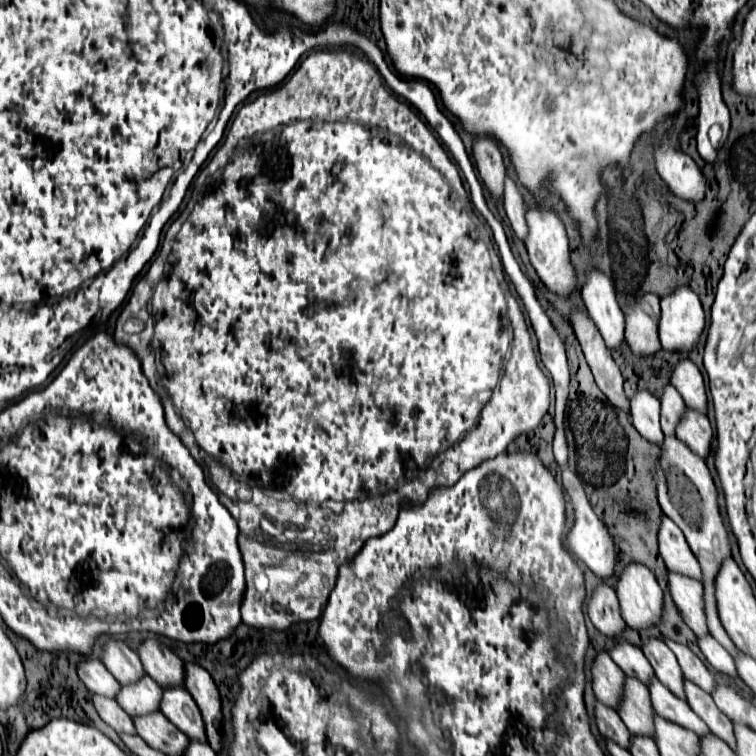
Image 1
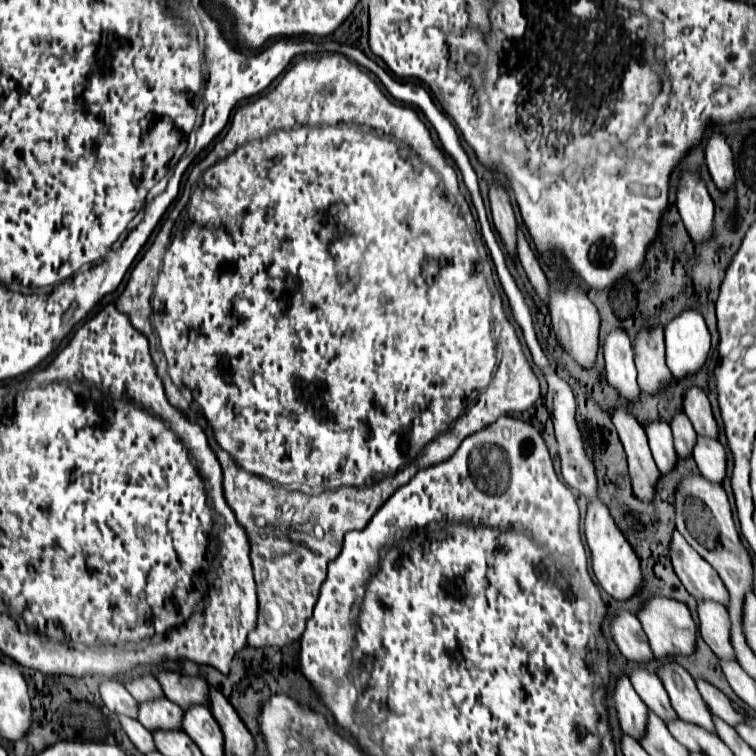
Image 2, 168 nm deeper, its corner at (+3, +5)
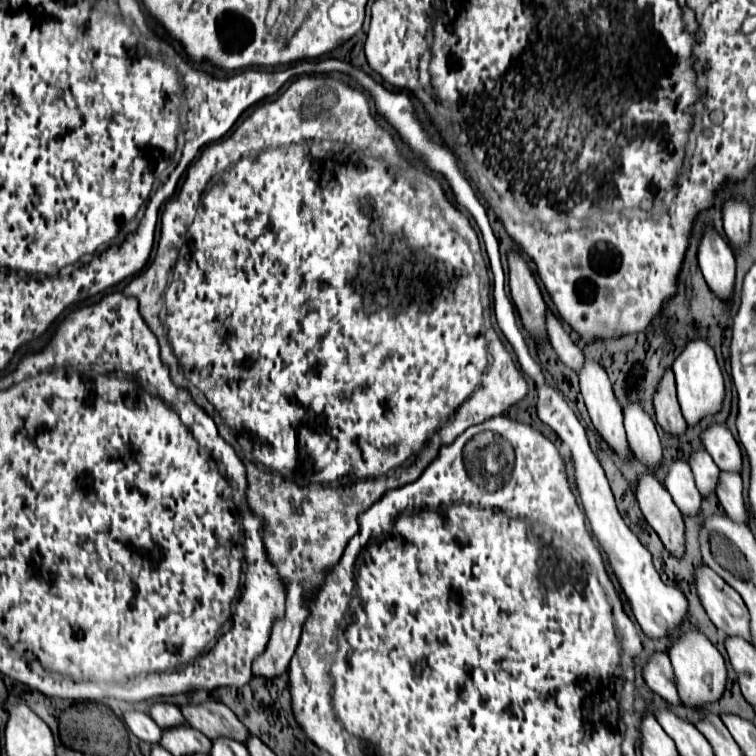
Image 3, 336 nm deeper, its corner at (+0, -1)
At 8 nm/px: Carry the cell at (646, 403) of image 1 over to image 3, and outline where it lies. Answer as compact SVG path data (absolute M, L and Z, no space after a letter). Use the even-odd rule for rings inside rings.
M672 462L668 464L668 474L666 474L666 490L670 492L672 500L680 508L684 516L696 518L700 514L700 504L702 496L696 490L692 470L686 462Z

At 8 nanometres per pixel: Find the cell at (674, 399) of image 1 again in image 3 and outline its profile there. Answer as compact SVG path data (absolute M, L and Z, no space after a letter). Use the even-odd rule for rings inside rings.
M698 450L690 456L690 468L696 478L696 486L704 498L714 494L718 484L718 466L712 462L712 456L706 454L706 450Z

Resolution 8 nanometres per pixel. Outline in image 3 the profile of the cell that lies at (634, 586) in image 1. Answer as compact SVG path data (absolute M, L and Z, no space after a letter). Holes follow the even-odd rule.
M682 632L672 648L670 648L670 662L674 666L674 674L678 680L678 690L684 706L700 708L702 704L718 702L726 692L728 670L722 654L712 646L712 642L702 632Z

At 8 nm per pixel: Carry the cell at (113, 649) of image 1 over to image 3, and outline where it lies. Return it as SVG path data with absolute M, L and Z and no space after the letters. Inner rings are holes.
M154 704L154 706L150 708L150 716L152 716L152 720L154 720L160 728L164 728L164 730L186 724L186 718L182 716L180 708L174 706L174 704Z

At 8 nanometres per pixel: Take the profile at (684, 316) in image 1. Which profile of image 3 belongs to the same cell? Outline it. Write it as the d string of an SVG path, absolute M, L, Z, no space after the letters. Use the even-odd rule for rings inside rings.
M704 340L688 342L688 348L684 352L680 352L680 356L676 358L672 370L676 374L678 400L680 400L682 414L684 414L684 420L686 420L688 426L696 426L702 418L714 416L714 414L720 412L724 396L726 396L724 378L722 378L720 366L716 362L714 350Z

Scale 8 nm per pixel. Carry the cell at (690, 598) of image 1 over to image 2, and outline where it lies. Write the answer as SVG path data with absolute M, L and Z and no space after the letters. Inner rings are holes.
M713 600L697 602L699 614L699 634L707 646L719 658L735 658L729 644L729 616L725 616L725 606Z

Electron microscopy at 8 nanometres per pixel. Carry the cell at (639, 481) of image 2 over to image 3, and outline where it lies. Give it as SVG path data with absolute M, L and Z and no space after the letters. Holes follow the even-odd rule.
M646 472L636 490L636 500L646 522L656 530L664 548L674 556L682 558L686 552L686 532L684 532L684 516L678 506L672 502L668 490L658 482L652 472Z

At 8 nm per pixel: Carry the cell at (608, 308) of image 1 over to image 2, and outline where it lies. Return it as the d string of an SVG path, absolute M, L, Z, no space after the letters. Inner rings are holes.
M613 328L603 340L603 356L607 380L619 390L621 398L633 400L637 394L637 370L633 362L633 350L629 334L623 328Z

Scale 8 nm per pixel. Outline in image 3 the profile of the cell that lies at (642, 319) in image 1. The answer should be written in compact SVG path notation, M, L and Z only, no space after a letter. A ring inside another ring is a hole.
M668 370L664 378L660 380L660 386L656 390L654 398L654 408L656 408L656 418L658 424L662 426L664 432L670 432L674 436L682 436L686 432L686 422L680 412L680 404L676 398L676 384L674 384L674 374Z

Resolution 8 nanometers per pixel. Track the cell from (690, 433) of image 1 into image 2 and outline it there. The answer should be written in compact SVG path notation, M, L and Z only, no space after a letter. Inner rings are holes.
M697 436L695 448L693 448L693 458L697 462L699 472L705 478L721 484L727 462L725 462L725 448L719 444L719 440L707 438L707 436Z

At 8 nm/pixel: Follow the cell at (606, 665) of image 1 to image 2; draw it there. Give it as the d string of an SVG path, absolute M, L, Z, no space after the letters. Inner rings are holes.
M621 674L615 682L615 690L613 690L613 706L621 724L621 730L629 736L633 736L635 740L641 738L641 732L645 732L645 712L647 706L643 704L643 700L639 698L639 694L635 692L635 688L631 686L629 678L625 674Z

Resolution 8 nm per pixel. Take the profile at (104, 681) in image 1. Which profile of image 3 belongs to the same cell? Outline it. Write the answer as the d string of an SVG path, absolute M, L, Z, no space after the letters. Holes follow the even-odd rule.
M126 712L124 714L124 722L128 726L128 730L140 738L146 744L158 744L160 736L162 736L162 728L156 726L156 722L152 722L152 718L148 714L142 712Z

